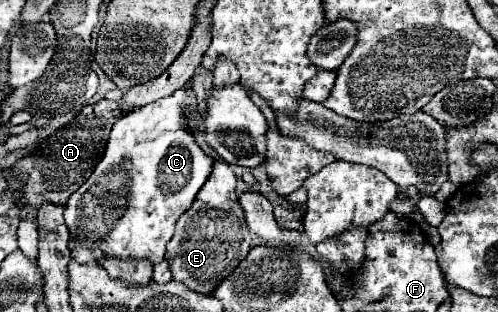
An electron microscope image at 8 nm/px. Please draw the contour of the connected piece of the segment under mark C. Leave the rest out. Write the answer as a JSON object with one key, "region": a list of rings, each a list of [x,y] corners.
{"region":[[[182,87],[170,97],[148,103],[116,121],[102,161],[90,179],[74,191],[72,199],[66,203],[64,217],[74,239],[74,259],[80,259],[80,263],[86,263],[88,259],[96,259],[100,263],[100,259],[108,255],[116,255],[120,259],[150,259],[152,263],[160,263],[160,259],[164,259],[166,245],[174,235],[178,217],[192,207],[214,165],[214,159],[198,147],[194,135],[182,125],[182,115],[188,109],[188,103],[190,93]]]}

